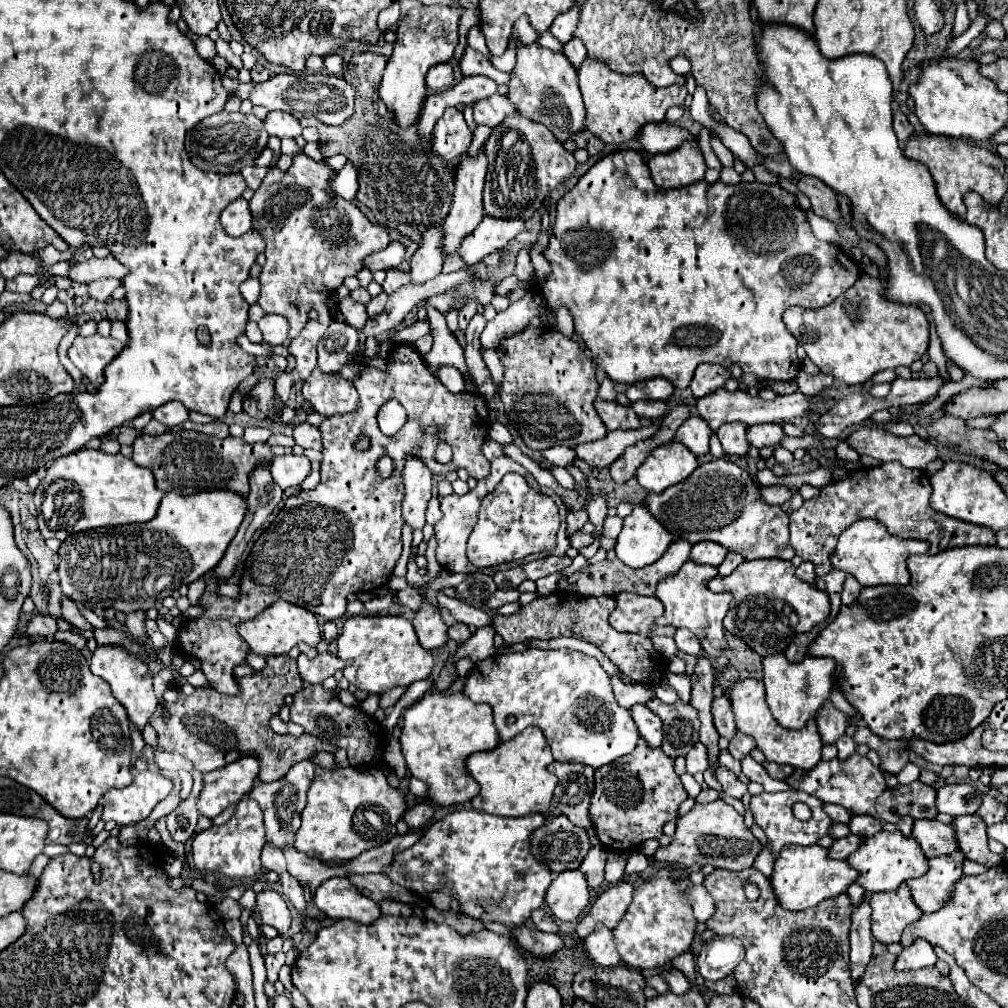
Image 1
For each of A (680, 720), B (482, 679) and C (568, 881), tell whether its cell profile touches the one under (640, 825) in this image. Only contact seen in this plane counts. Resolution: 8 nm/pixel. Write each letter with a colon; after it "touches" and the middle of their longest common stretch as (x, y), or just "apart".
A: touches (666, 754)
B: touches (628, 752)
C: apart

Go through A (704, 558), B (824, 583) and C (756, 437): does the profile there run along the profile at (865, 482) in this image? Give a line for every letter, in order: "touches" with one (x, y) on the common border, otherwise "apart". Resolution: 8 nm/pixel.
A: apart
B: touches (825, 573)
C: apart

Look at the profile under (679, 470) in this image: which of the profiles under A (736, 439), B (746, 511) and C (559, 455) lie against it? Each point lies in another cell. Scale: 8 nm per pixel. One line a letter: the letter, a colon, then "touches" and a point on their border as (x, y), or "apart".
A: apart
B: touches (673, 484)
C: apart

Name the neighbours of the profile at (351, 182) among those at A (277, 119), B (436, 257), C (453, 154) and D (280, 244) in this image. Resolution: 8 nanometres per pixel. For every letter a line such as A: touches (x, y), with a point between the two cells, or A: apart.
A: apart
B: apart
C: apart
D: touches (336, 194)

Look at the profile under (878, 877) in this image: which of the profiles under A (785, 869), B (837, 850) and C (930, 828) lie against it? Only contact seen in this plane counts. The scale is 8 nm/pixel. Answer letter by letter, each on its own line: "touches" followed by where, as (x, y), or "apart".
A: touches (854, 869)
B: touches (857, 849)
C: touches (919, 845)

